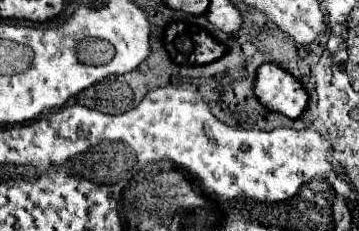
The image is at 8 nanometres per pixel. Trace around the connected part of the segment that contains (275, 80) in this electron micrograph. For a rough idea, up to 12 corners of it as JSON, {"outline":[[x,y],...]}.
{"outline":[[273,63],[257,69],[253,89],[265,109],[297,119],[309,97]]}

